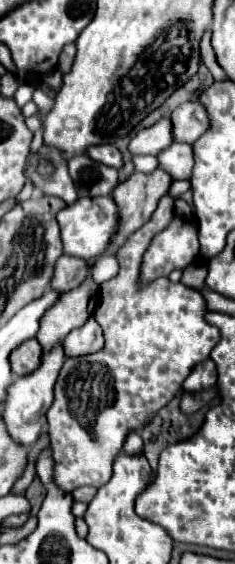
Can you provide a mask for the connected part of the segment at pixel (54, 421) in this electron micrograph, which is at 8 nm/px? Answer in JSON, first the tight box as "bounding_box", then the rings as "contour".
{"bounding_box":[47,196,219,492],"contour":[[[163,196],[151,220],[143,224],[143,228],[135,230],[135,234],[131,234],[125,240],[123,248],[117,250],[115,256],[121,266],[119,274],[99,286],[99,306],[93,314],[99,326],[103,326],[105,346],[89,356],[65,358],[63,368],[59,372],[55,384],[55,400],[47,412],[47,420],[49,420],[49,436],[51,436],[51,456],[55,462],[53,482],[63,492],[73,492],[79,486],[101,488],[103,484],[107,484],[111,478],[113,460],[121,452],[127,434],[131,430],[143,428],[151,420],[151,416],[155,416],[155,412],[163,408],[175,396],[175,392],[181,390],[183,380],[191,374],[191,370],[199,362],[207,360],[207,356],[219,342],[219,330],[205,320],[207,306],[203,294],[199,290],[191,290],[183,286],[181,282],[173,284],[169,278],[159,278],[159,276],[169,276],[171,270],[187,268],[199,256],[197,224],[173,216],[175,216],[175,198]]]}

